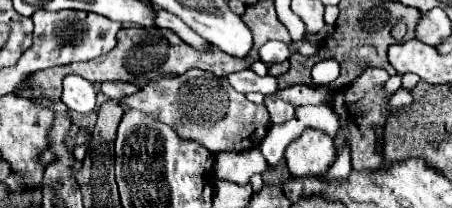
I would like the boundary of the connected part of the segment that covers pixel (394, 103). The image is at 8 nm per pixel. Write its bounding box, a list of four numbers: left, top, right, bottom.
[388,87,413,115]

